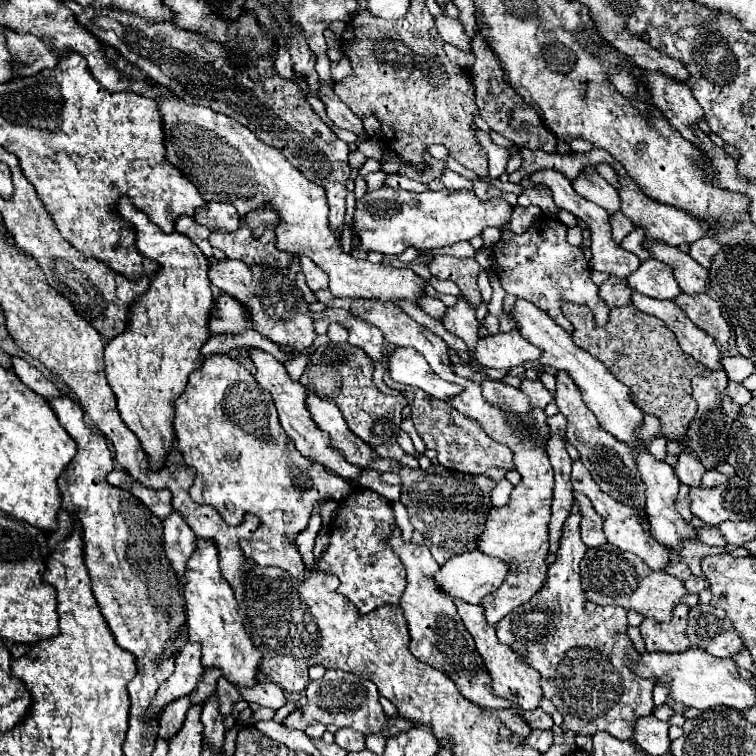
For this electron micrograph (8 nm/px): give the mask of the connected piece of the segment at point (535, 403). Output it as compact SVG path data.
M522 380L520 390L522 390L524 394L528 394L532 408L546 408L546 406L554 400L554 394L550 394L550 392L548 392L540 382L536 382L536 380Z

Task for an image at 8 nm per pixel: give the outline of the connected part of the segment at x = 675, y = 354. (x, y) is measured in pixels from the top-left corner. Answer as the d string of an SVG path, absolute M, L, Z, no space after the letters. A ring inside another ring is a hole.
M562 304L562 314L574 326L574 344L598 358L612 376L616 376L616 380L626 384L632 392L632 400L644 414L652 414L660 420L658 436L668 442L684 440L684 434L696 414L690 380L706 368L682 352L674 332L668 330L664 322L640 312L632 304L610 310L610 320L602 328L594 324L592 310L584 304Z

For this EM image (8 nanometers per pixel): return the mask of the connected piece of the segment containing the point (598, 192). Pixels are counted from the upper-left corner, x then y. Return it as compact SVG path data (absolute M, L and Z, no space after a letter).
M596 168L584 170L584 172L572 182L572 186L574 186L574 190L576 190L582 198L586 198L586 200L602 206L602 208L608 212L608 216L612 216L614 212L620 210L618 192L596 172Z

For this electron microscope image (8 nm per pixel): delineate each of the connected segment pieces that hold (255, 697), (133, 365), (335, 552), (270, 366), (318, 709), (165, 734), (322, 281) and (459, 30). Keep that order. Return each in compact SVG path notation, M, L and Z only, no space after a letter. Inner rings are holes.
M258 682L254 688L238 688L246 702L256 702L260 706L280 710L286 704L284 692L272 682Z
M122 198L116 206L116 212L132 222L136 228L136 248L140 250L142 256L152 258L160 264L158 272L152 276L150 290L138 298L130 306L130 320L128 328L124 334L112 338L112 342L104 350L104 360L106 360L106 378L118 398L118 412L124 420L124 424L138 436L146 456L148 456L148 470L160 470L166 464L166 456L172 450L176 442L174 434L174 400L184 392L188 384L188 376L202 366L204 356L200 354L202 344L210 338L210 328L208 328L208 316L214 308L214 296L210 288L210 278L208 278L208 260L188 240L186 236L180 236L178 232L174 234L164 234L156 224L148 220L144 212L138 212L128 198Z
M354 488L340 504L330 526L330 546L318 560L318 568L340 580L338 592L346 596L362 614L382 604L398 604L406 588L406 572L400 558L388 544L396 526L392 504L368 488Z
M250 348L250 358L256 366L256 380L262 388L266 388L272 398L274 398L274 404L276 404L276 410L278 410L278 416L280 416L280 422L282 422L282 428L286 430L286 434L296 442L296 448L306 456L310 458L312 462L318 462L322 464L324 468L336 472L338 476L346 476L348 480L354 480L360 476L360 468L358 466L352 466L344 460L344 456L330 448L328 444L328 434L322 432L320 428L316 428L316 424L312 422L310 414L308 414L308 408L306 408L306 388L300 384L300 382L294 382L286 370L284 370L284 364L278 362L272 354L260 350L260 348Z
M326 670L326 674L320 680L314 680L306 686L306 698L308 704L296 708L288 718L282 722L290 730L306 730L310 724L334 724L338 728L352 728L368 734L380 734L388 740L398 733L408 731L414 727L414 723L406 718L397 716L394 719L386 718L382 706L380 706L380 694L376 690L374 682L368 682L356 674L344 672L344 670Z
M178 698L172 704L168 704L168 708L164 710L162 718L160 718L160 730L158 730L158 738L162 740L172 740L172 736L176 732L180 732L180 724L184 724L184 714L190 708L190 700Z
M300 256L298 260L300 260L300 268L302 268L302 272L306 276L306 282L308 282L312 292L328 288L328 276L320 268L316 268L316 264L312 264L306 256Z
M434 16L434 22L436 22L436 30L444 42L454 44L456 48L460 48L464 52L470 52L472 46L470 46L470 40L468 40L460 20L450 18L450 16Z

